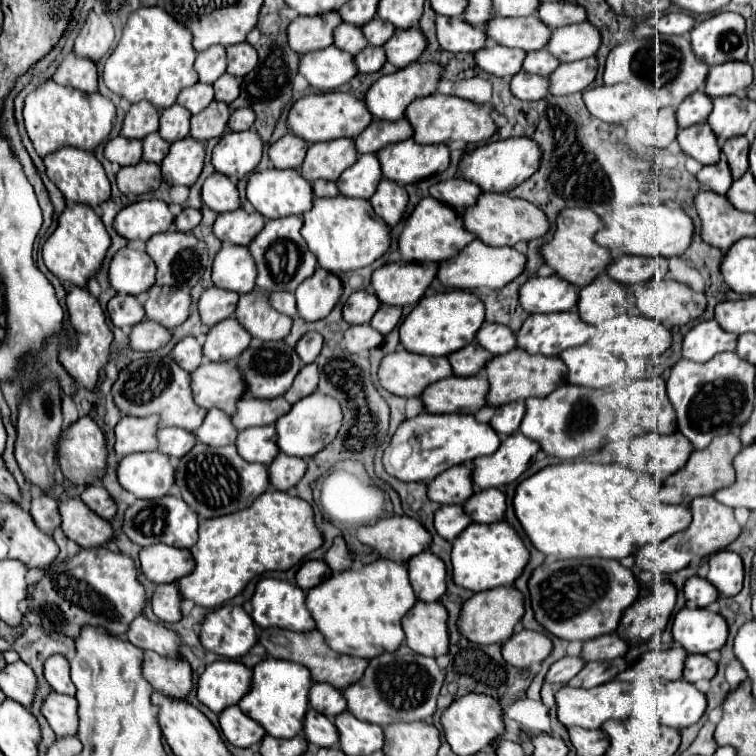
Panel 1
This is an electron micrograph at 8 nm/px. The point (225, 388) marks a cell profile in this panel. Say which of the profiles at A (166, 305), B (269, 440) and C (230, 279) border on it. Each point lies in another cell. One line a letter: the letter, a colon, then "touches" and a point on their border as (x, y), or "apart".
A: apart
B: apart
C: apart

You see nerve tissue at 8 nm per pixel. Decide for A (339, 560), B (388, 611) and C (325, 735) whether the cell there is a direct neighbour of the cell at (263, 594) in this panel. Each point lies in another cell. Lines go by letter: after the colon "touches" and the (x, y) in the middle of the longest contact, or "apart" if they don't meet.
A: apart
B: touches (309, 612)
C: apart

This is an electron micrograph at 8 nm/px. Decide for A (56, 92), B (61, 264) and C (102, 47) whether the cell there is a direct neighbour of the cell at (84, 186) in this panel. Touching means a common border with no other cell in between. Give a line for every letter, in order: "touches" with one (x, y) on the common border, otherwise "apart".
A: touches (69, 147)
B: touches (81, 203)
C: apart

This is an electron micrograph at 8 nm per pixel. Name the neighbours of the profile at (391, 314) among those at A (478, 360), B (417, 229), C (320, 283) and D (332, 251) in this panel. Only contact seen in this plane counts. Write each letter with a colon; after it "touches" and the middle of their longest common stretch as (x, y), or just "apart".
A: apart
B: apart
C: apart
D: apart

